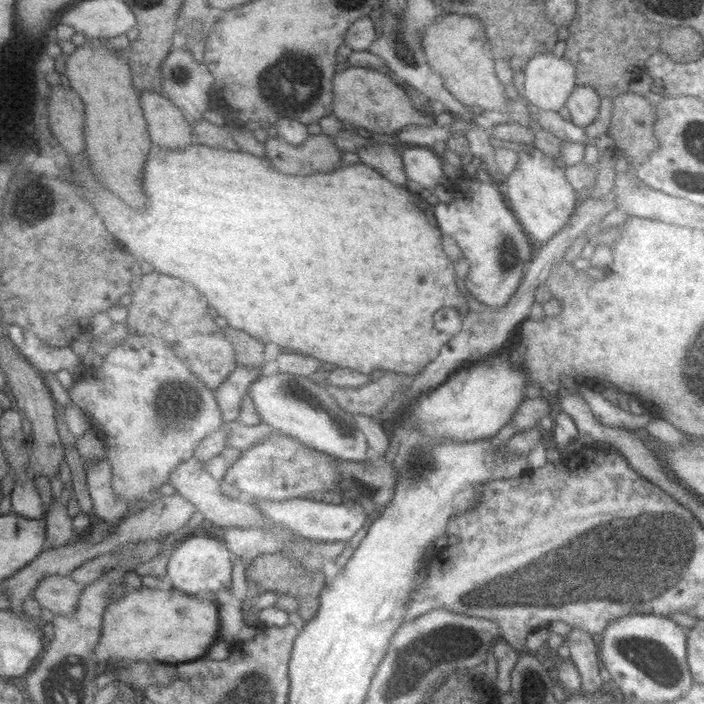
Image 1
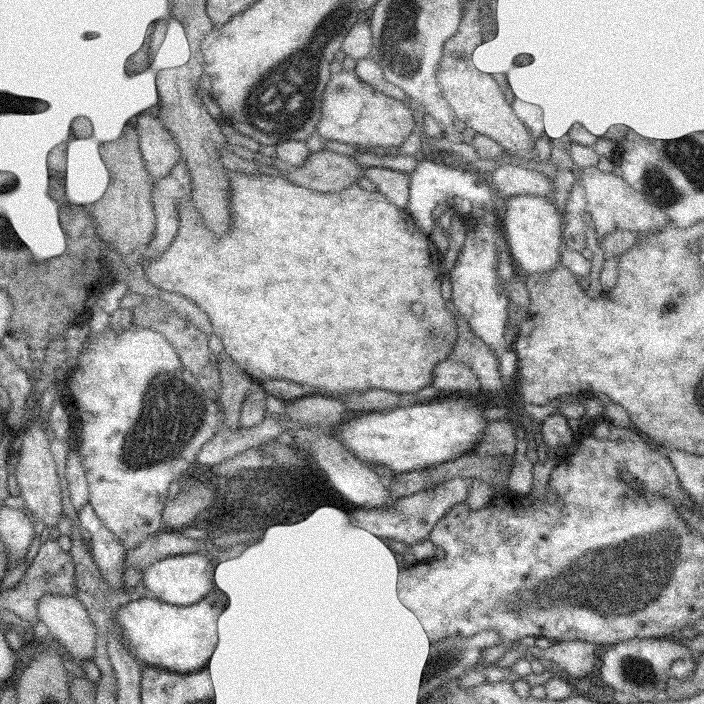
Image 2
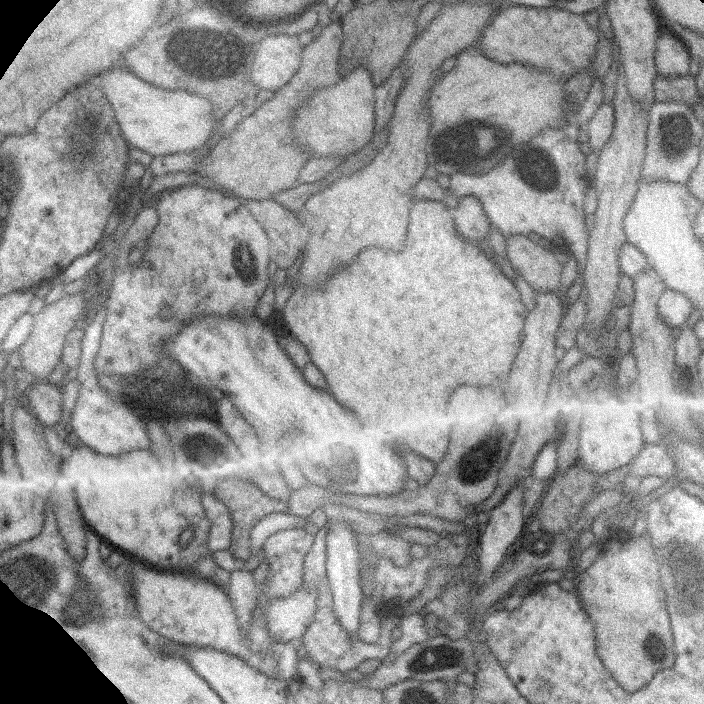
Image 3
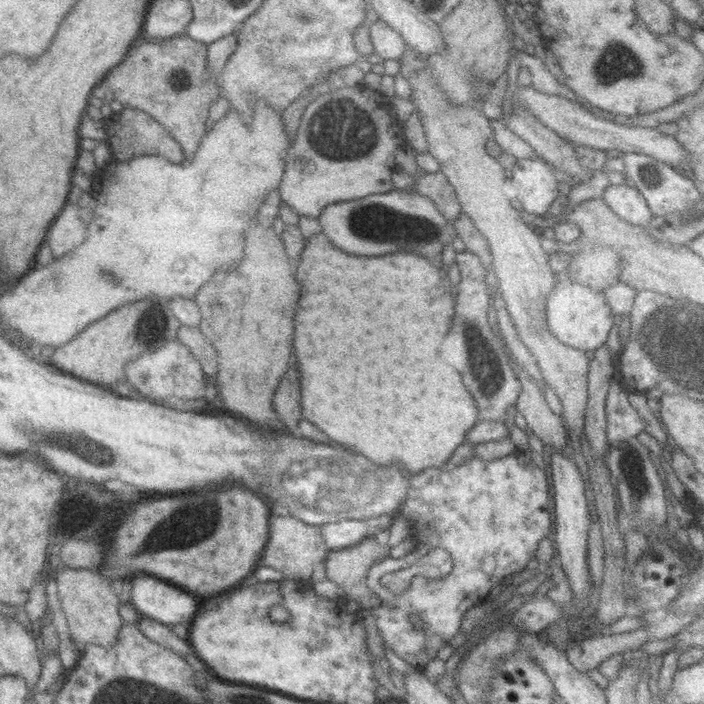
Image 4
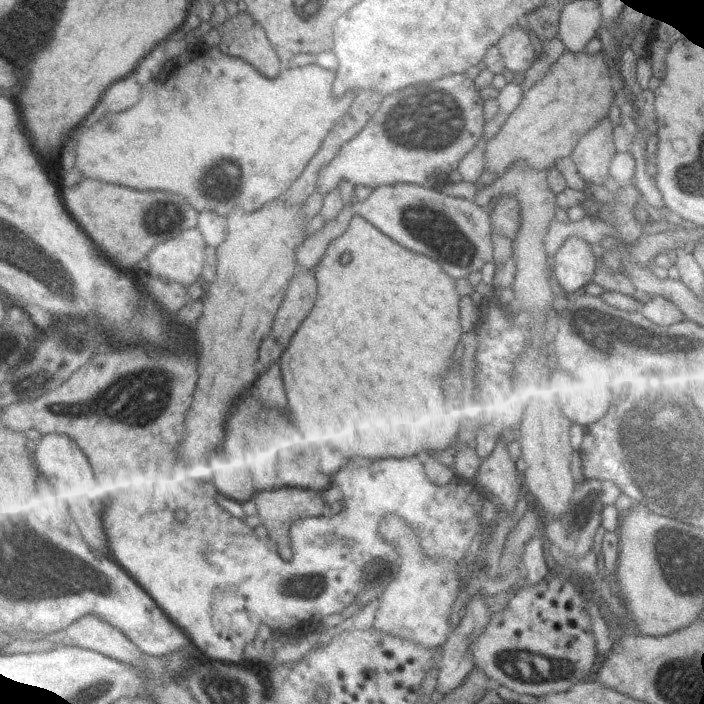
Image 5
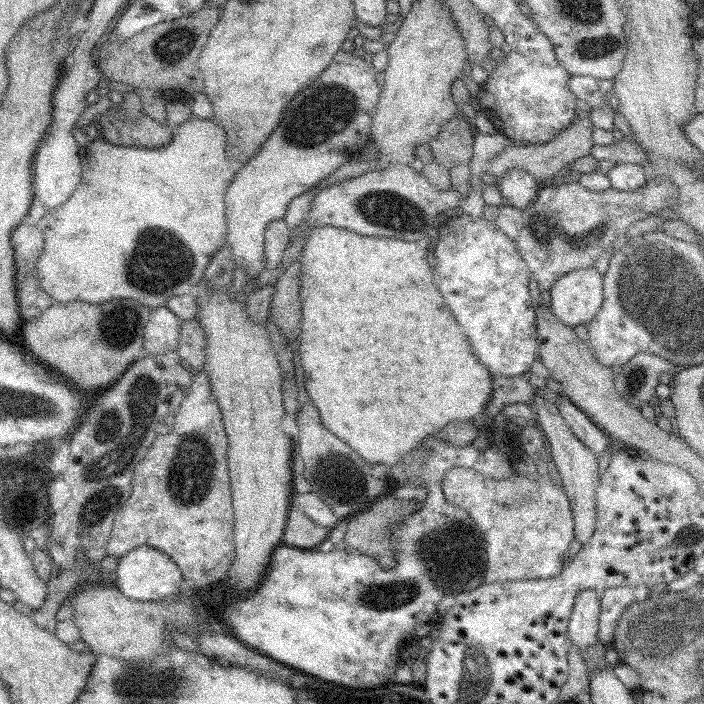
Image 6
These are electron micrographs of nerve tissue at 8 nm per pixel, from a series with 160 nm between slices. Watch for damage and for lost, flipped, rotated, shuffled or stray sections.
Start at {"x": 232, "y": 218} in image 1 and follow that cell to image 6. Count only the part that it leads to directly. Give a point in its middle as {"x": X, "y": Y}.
{"x": 384, "y": 362}

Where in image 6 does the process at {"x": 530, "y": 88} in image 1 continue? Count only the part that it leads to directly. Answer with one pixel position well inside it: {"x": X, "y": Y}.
{"x": 519, "y": 189}

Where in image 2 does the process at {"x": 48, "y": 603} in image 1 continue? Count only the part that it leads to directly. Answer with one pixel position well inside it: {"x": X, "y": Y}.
{"x": 67, "y": 620}

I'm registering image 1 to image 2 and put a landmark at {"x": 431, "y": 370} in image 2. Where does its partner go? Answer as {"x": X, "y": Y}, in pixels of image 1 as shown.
{"x": 444, "y": 358}

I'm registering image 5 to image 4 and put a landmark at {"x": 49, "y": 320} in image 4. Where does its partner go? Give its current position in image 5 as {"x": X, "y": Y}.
{"x": 84, "y": 161}

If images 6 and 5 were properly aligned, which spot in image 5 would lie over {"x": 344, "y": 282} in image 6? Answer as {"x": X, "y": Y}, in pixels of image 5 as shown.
{"x": 370, "y": 287}

